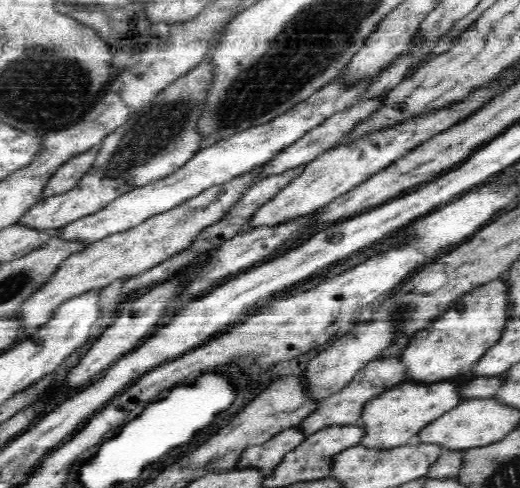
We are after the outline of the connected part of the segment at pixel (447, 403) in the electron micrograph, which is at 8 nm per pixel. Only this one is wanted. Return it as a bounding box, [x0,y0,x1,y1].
[359,372,475,449]

